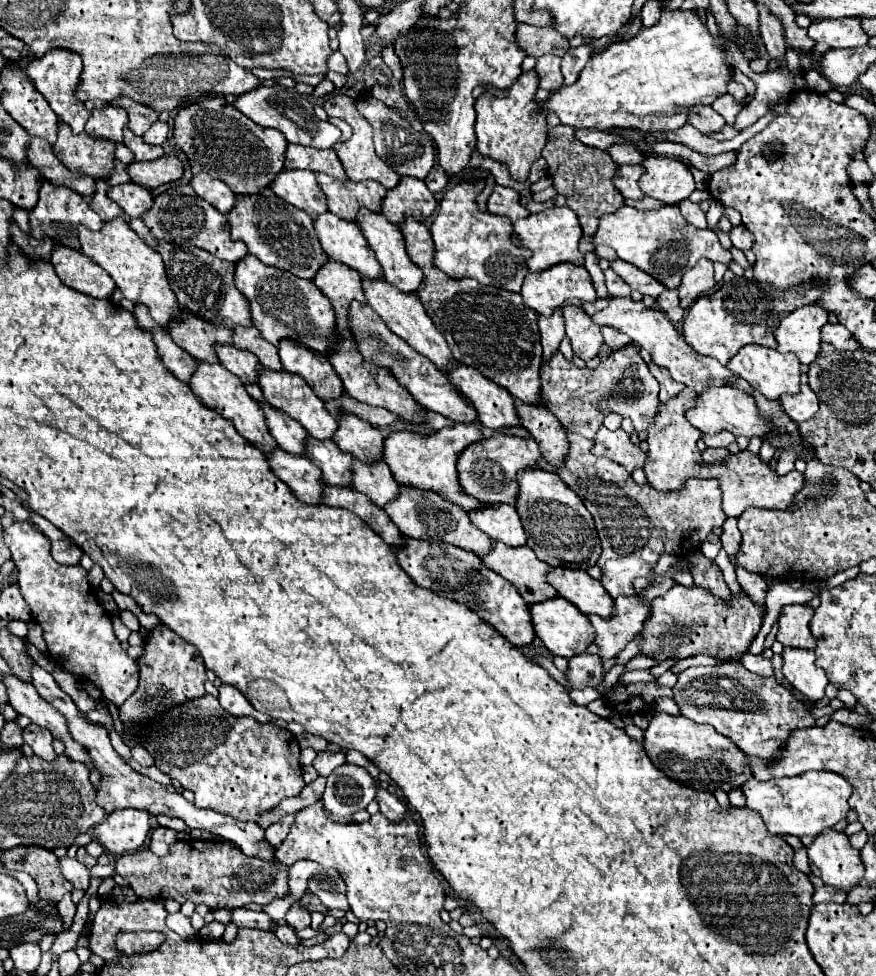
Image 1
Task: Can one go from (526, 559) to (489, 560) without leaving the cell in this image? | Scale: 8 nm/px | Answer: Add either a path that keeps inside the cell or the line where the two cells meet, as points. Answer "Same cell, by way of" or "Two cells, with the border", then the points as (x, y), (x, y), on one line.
Same cell, by way of (508, 557)

